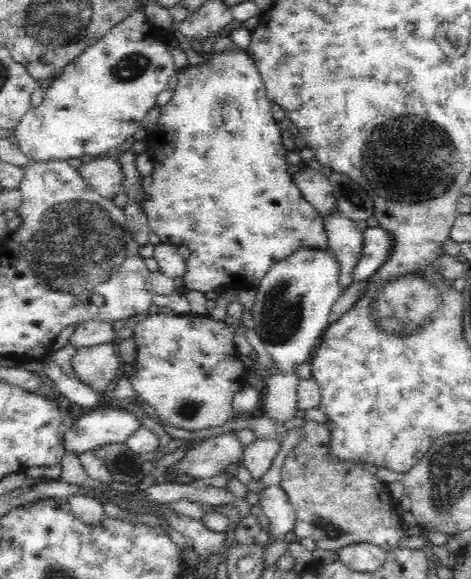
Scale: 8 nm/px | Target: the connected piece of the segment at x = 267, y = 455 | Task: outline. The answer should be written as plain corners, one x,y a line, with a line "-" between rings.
272,438
256,440
243,449
242,462
252,475
259,480
270,469
274,456
278,453
281,443

